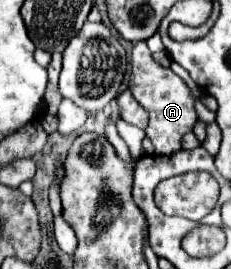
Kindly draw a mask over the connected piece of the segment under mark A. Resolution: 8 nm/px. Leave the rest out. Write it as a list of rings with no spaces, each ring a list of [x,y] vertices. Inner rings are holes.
[[[146,42],[134,44],[132,50],[132,76],[130,76],[130,92],[132,96],[140,102],[140,106],[148,112],[150,124],[146,128],[146,136],[154,144],[154,154],[164,156],[164,154],[174,154],[182,148],[182,138],[186,132],[190,132],[198,120],[196,108],[194,108],[194,94],[192,90],[170,70],[160,66]]]

